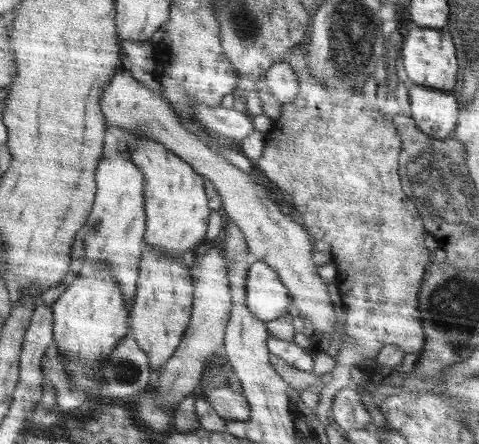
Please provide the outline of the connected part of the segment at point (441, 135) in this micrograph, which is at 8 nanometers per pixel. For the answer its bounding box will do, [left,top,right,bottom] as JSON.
[409,83,461,140]

